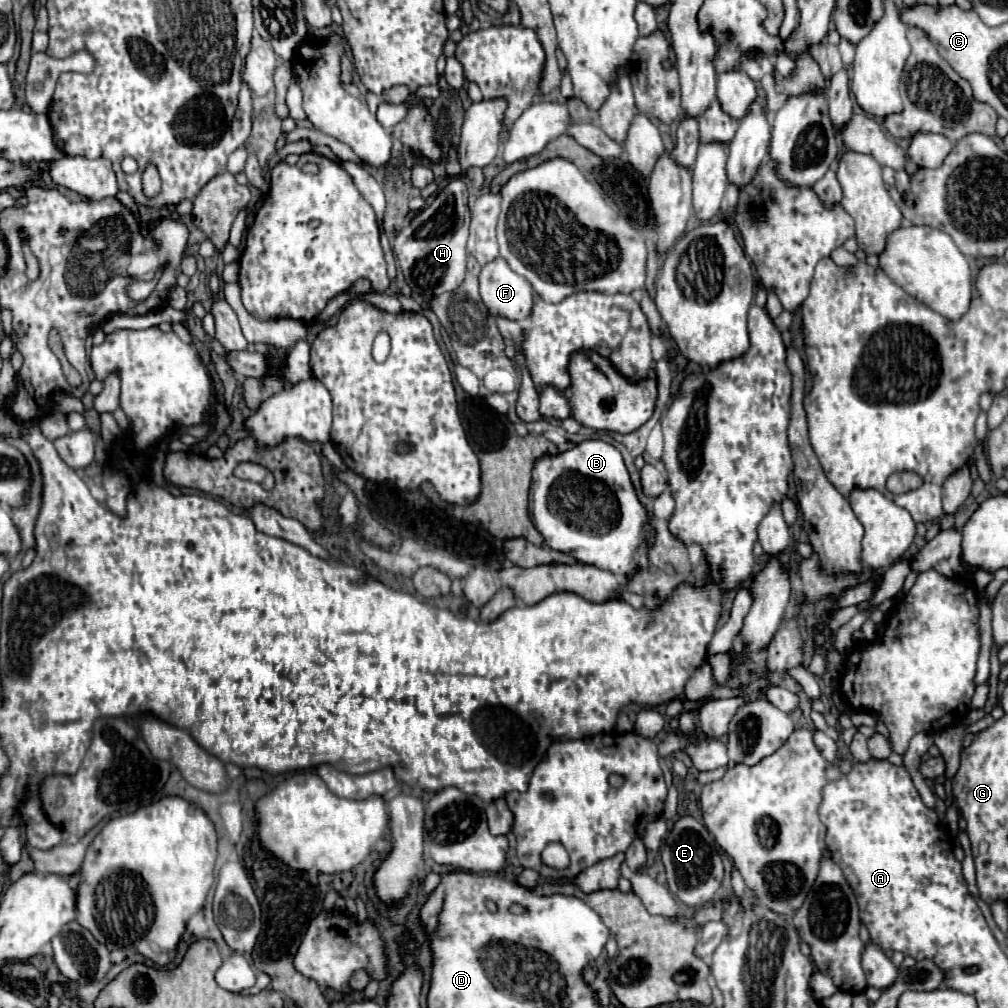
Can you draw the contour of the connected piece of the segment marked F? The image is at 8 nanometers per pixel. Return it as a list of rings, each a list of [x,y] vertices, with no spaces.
[[[496,257],[480,271],[480,295],[492,315],[524,321],[532,313],[534,289],[514,273],[502,257]]]

